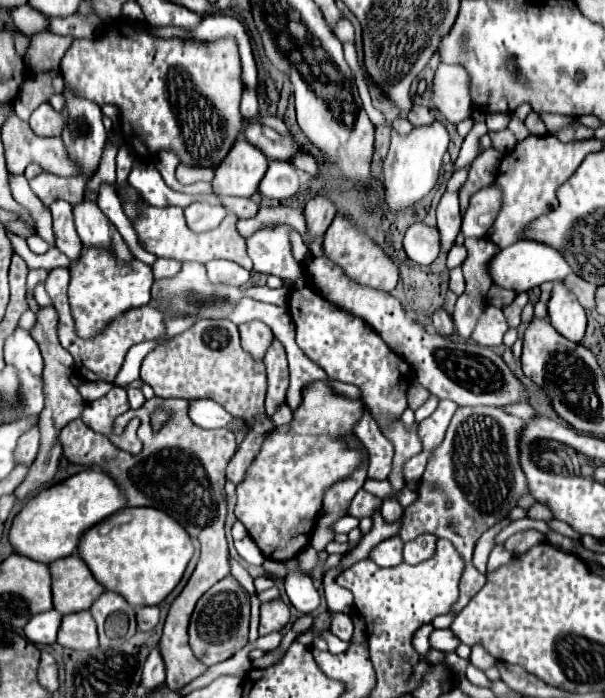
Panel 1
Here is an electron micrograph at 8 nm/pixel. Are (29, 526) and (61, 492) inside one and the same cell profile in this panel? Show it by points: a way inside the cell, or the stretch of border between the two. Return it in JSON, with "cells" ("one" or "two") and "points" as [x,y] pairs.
{"cells":"one","points":[[49,514]]}

